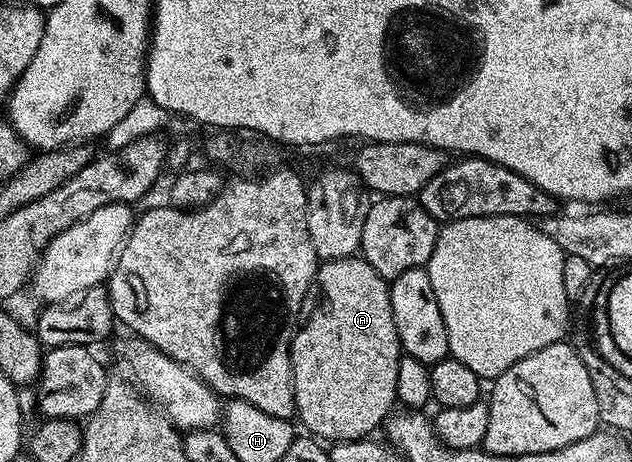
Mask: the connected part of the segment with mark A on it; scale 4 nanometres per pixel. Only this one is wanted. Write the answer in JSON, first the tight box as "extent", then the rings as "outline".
{"extent":[291,256,401,443],"outline":[[[362,256],[338,258],[332,262],[323,262],[317,271],[317,294],[319,307],[311,314],[311,319],[294,331],[291,339],[291,367],[293,368],[293,388],[295,389],[295,412],[298,421],[303,421],[304,431],[310,432],[316,439],[328,438],[328,443],[358,442],[361,438],[374,435],[374,430],[388,421],[389,415],[397,406],[397,364],[401,357],[401,347],[397,336],[397,324],[393,320],[391,307],[391,287],[388,279],[383,278]]]}

